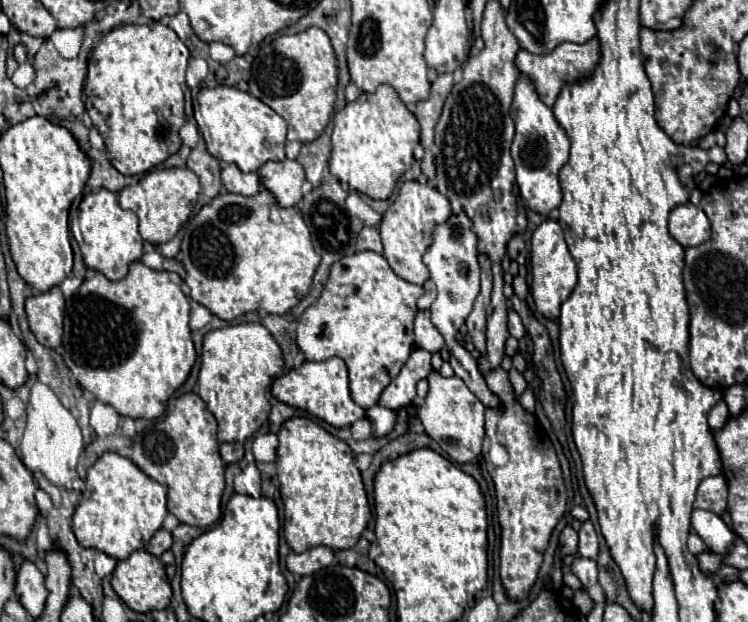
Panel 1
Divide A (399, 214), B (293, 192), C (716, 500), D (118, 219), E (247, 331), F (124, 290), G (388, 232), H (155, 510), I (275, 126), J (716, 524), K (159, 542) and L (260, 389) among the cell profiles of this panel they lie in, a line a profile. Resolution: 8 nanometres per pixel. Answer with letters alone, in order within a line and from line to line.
A G
B
C
D
E L
F
H
I
J
K

